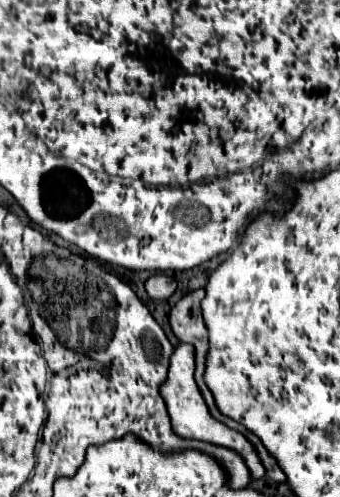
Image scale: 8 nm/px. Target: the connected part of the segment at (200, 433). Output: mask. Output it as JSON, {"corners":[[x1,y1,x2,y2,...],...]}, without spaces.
{"corners":[[181,343,173,357,171,357,171,365,169,365,169,377,167,381,161,385,161,395,167,403,167,411,169,411,169,417,171,417,171,423,173,423,173,431,181,437,187,437,187,439,199,439,199,441,209,441,209,443,215,443,215,445,223,445,223,447,229,447,229,449,235,449,237,453,243,453,243,459,247,461,249,469,251,469,251,475,255,479,261,479,265,477,265,467,263,467,263,461,259,459,255,447,237,431,229,429,227,425,219,423,217,419,213,419,213,415,209,413,207,409,207,403,195,383,195,349,191,343]]}

